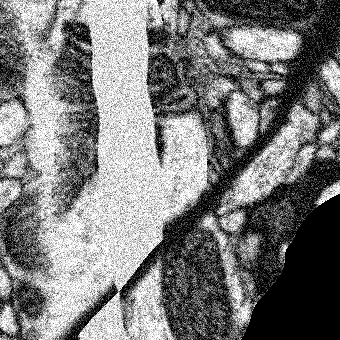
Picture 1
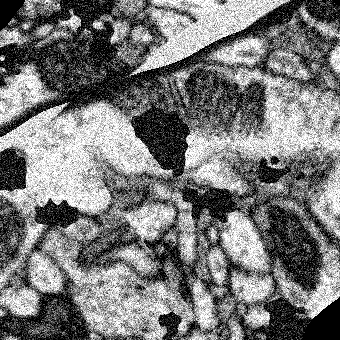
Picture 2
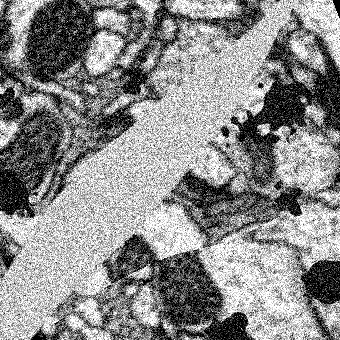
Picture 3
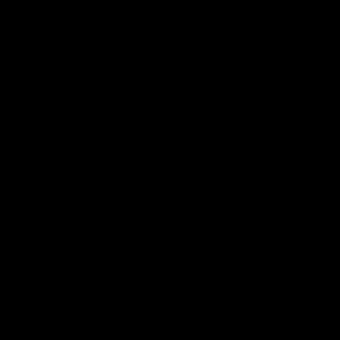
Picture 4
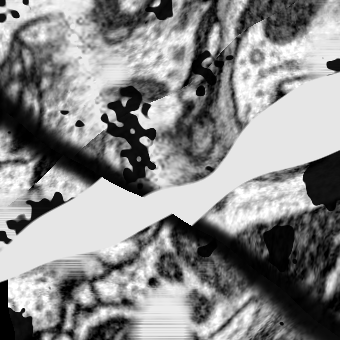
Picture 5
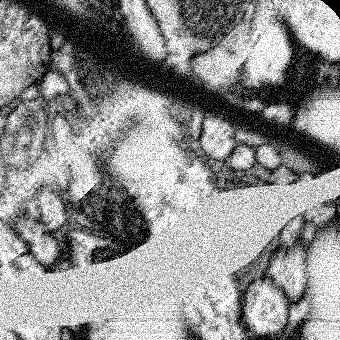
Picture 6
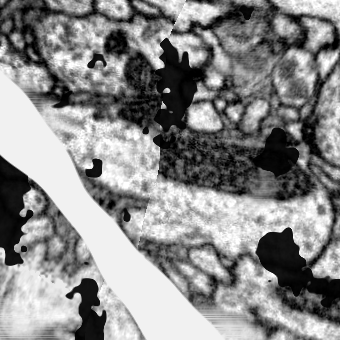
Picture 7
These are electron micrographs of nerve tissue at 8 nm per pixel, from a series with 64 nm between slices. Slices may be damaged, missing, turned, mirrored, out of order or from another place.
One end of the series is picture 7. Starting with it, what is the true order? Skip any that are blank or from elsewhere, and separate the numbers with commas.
7, 6, 2, 1, 3, 5

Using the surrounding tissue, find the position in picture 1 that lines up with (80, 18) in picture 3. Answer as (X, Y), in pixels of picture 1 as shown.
(301, 17)

